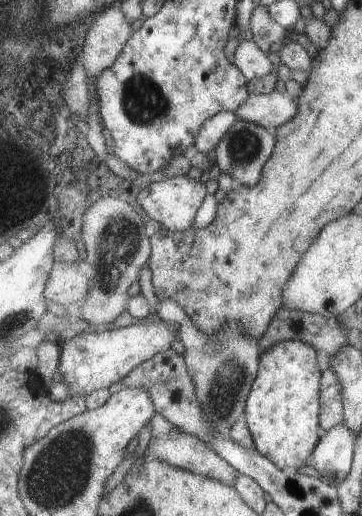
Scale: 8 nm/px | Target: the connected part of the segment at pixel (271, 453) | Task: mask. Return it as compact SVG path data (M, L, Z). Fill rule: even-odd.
M282 341L275 344L271 349L264 351L261 355L261 363L259 373L256 382L253 382L252 390L248 394L246 406L244 406L243 420L252 432L252 438L254 438L256 448L264 455L267 456L272 462L275 462L281 469L295 470L300 468L303 464L309 464L311 454L315 451L316 445L319 443L321 432L321 379L323 376L320 366L318 366L318 352L317 348L314 348L311 344L304 341Z

